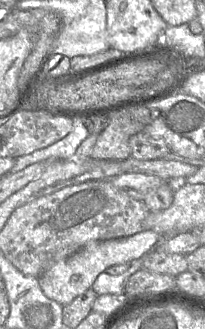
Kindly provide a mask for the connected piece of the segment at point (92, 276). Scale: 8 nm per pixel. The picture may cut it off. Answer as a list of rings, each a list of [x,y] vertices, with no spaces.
[[[144,230],[128,237],[90,241],[76,253],[45,270],[38,277],[40,287],[48,298],[66,306],[92,288],[98,275],[107,268],[143,258],[159,241],[160,235],[153,230]]]

